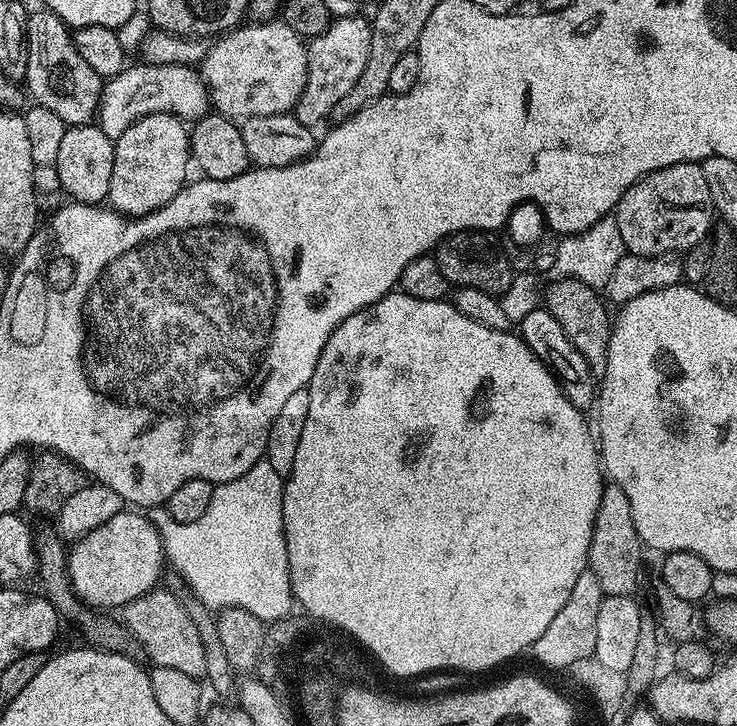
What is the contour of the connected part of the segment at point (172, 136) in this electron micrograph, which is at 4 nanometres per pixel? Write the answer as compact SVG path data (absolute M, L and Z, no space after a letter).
M171 112L144 116L114 143L114 174L110 174L107 203L121 216L144 216L166 206L183 190L189 179L190 132L180 117Z

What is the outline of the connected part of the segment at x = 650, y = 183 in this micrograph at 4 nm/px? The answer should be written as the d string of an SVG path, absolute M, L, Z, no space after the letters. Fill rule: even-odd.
M678 162L646 174L622 194L614 215L622 242L633 256L666 256L684 254L711 233L714 225L714 205L706 174L696 162Z

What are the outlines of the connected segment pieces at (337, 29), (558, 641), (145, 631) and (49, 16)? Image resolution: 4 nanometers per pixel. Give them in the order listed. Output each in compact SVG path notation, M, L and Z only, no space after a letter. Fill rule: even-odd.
M360 14L351 16L337 16L329 24L328 28L322 34L318 34L314 39L309 41L307 45L307 84L304 87L301 98L308 102L308 116L299 119L304 125L312 128L312 120L316 118L325 119L326 106L337 104L346 94L346 90L358 78L358 74L362 74L360 64L366 66L366 58L370 58L370 34L372 33L372 25L367 19L364 20Z
M590 570L578 574L574 590L570 590L570 598L566 598L566 606L562 606L550 626L546 626L546 634L542 634L542 638L532 644L530 652L531 655L536 655L537 662L548 668L571 670L574 662L594 657L598 608L604 598L602 586L598 586L598 578Z
M157 586L125 604L122 609L122 624L131 639L148 651L153 665L182 670L195 678L203 677L206 672L206 654L203 653L198 629L191 622L182 600L170 592L163 592L162 589L163 587Z
M47 10L33 11L28 17L28 65L26 85L35 103L62 118L65 126L91 124L100 106L102 79L76 49L67 24Z

